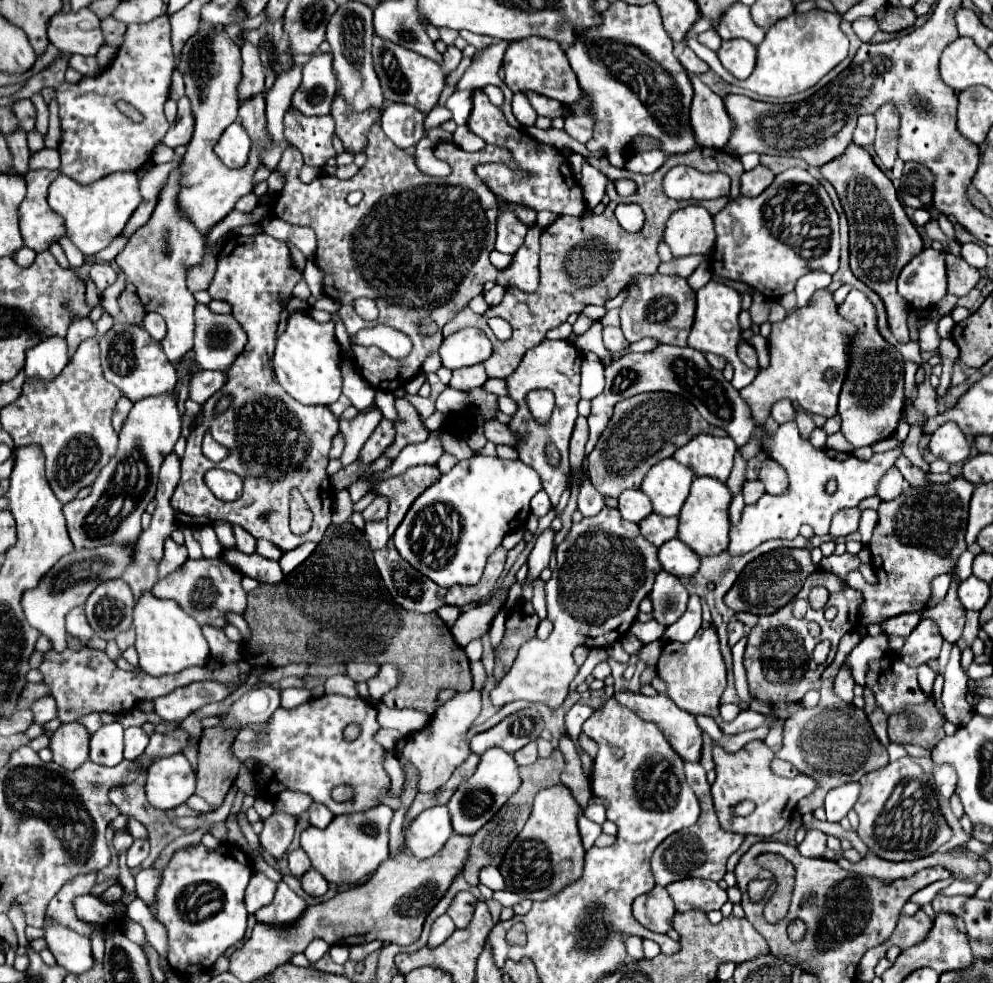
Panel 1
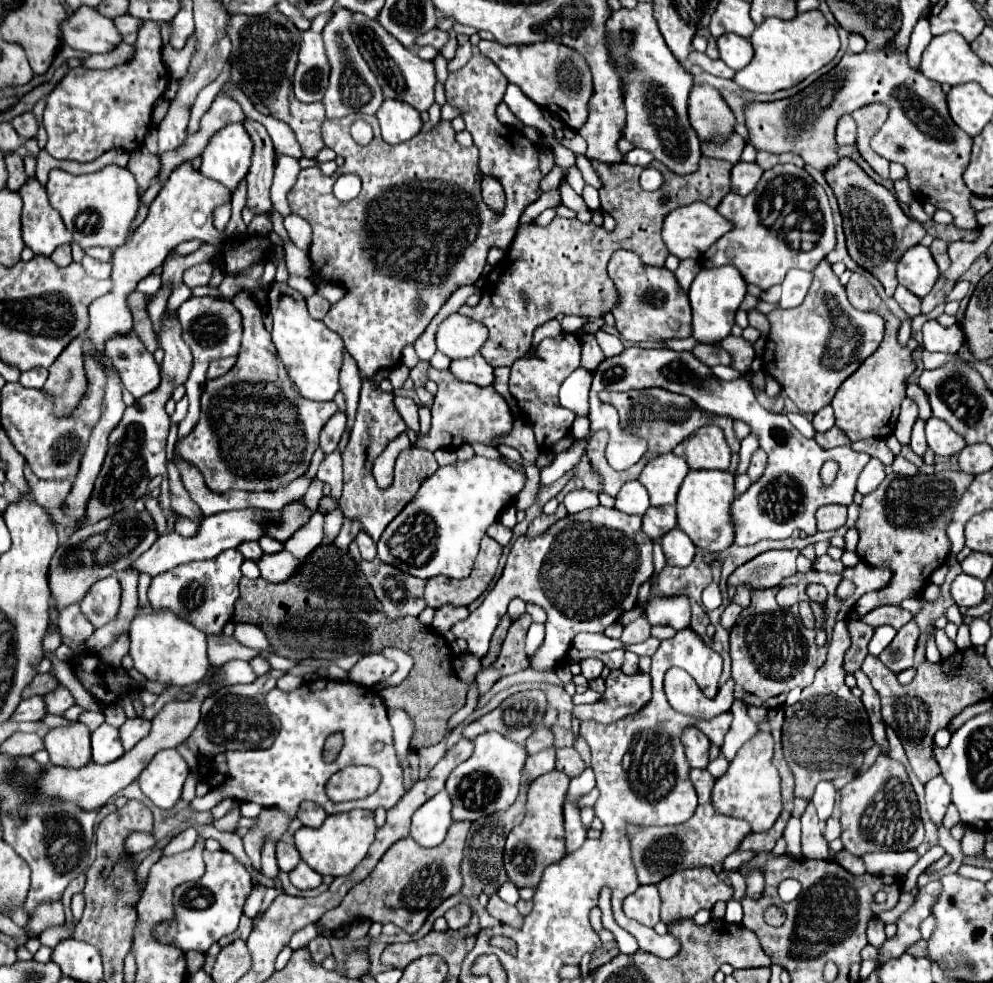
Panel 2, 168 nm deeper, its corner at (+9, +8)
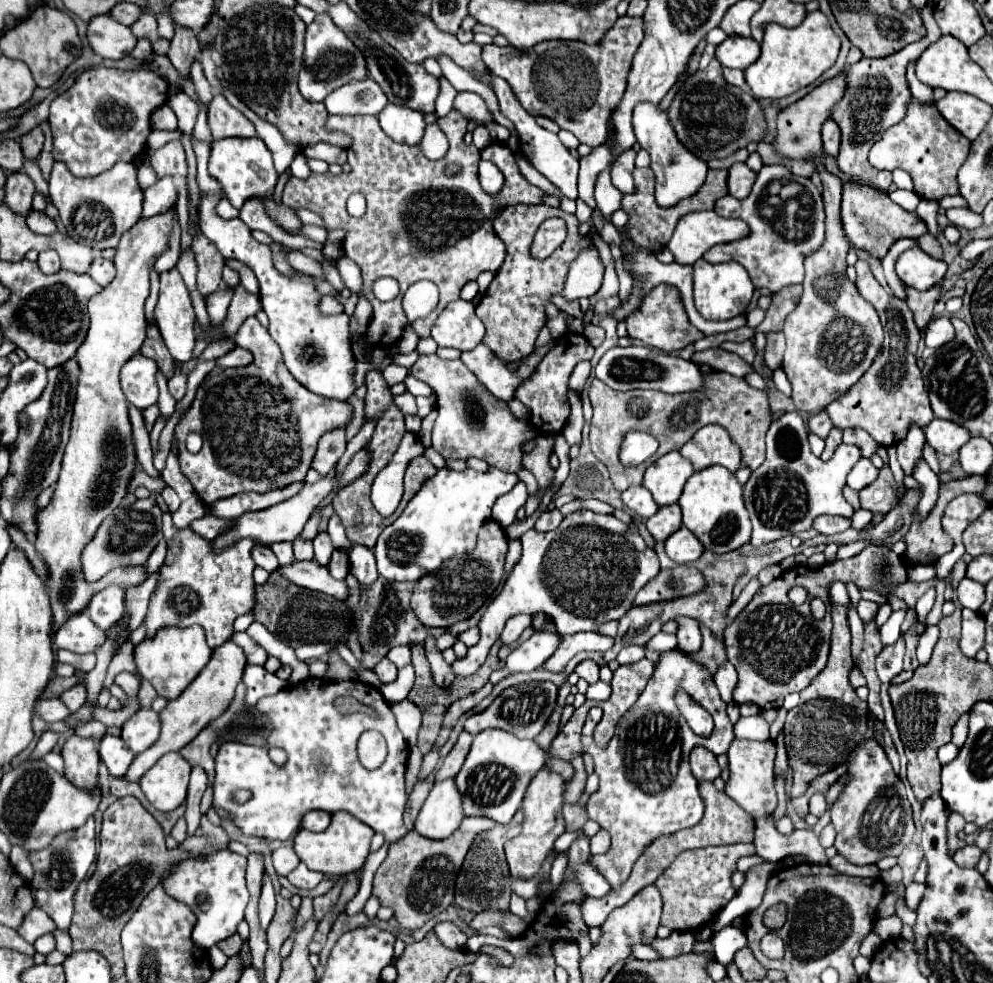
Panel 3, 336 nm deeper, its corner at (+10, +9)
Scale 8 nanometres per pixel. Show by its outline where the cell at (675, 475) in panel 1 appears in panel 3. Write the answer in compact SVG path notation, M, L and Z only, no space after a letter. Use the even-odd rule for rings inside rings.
M671 451L647 467L643 485L651 491L659 507L673 505L677 503L683 485L691 475L693 475L691 461L683 459L679 451Z

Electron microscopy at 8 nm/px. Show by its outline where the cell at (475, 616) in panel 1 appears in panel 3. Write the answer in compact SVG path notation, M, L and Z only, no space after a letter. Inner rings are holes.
M575 511L567 515L561 525L549 533L539 533L535 529L529 529L521 535L523 553L521 559L511 569L503 591L487 605L483 617L479 619L479 643L469 647L465 657L457 657L451 663L451 669L457 677L473 675L487 659L487 653L491 645L499 639L499 633L503 631L503 625L509 617L517 613L533 613L543 611L549 615L549 619L555 623L557 631L561 635L575 635L579 631L597 631L605 621L621 619L635 601L637 591L659 573L659 559L653 549L649 549L639 535L639 529L635 523L623 523L613 515L601 515L593 511Z

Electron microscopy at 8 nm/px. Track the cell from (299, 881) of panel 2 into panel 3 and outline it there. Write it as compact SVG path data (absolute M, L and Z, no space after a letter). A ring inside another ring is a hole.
M299 863L299 867L293 869L293 871L287 875L287 879L289 879L295 887L299 887L299 889L313 889L313 887L319 885L319 881L323 879L323 875L311 871L305 863Z

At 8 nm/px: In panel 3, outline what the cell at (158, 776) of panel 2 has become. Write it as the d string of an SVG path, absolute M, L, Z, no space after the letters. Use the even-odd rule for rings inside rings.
M179 753L163 755L139 781L147 801L159 811L177 809L187 795L191 765Z

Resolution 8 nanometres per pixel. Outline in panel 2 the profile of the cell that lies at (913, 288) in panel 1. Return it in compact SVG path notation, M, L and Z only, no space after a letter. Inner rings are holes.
M920 244L908 248L898 262L898 282L918 298L924 298L932 290L938 274L940 272L932 254Z

